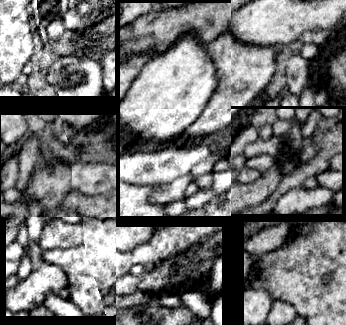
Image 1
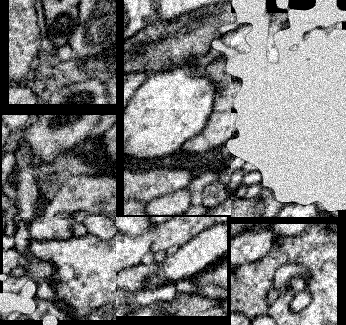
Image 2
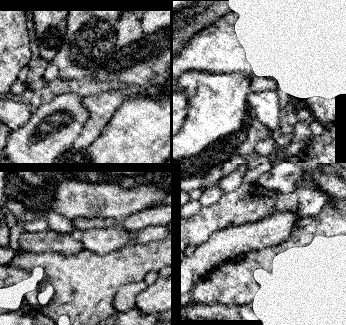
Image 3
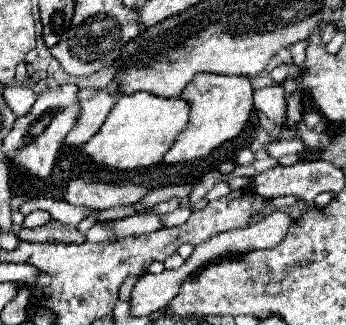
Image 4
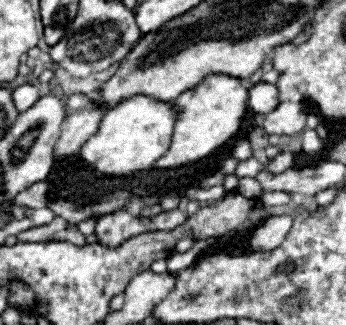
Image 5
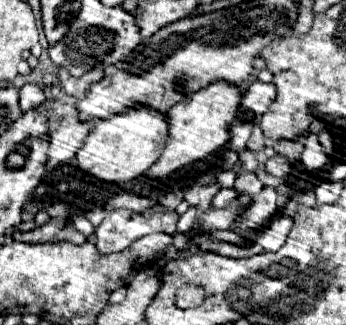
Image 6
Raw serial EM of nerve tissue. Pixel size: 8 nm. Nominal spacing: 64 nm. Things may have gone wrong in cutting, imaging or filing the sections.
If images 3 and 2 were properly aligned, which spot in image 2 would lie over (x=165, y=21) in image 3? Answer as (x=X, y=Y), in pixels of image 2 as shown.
(x=177, y=10)

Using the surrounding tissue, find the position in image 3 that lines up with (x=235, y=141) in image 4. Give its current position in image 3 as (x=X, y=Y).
(x=224, y=142)

